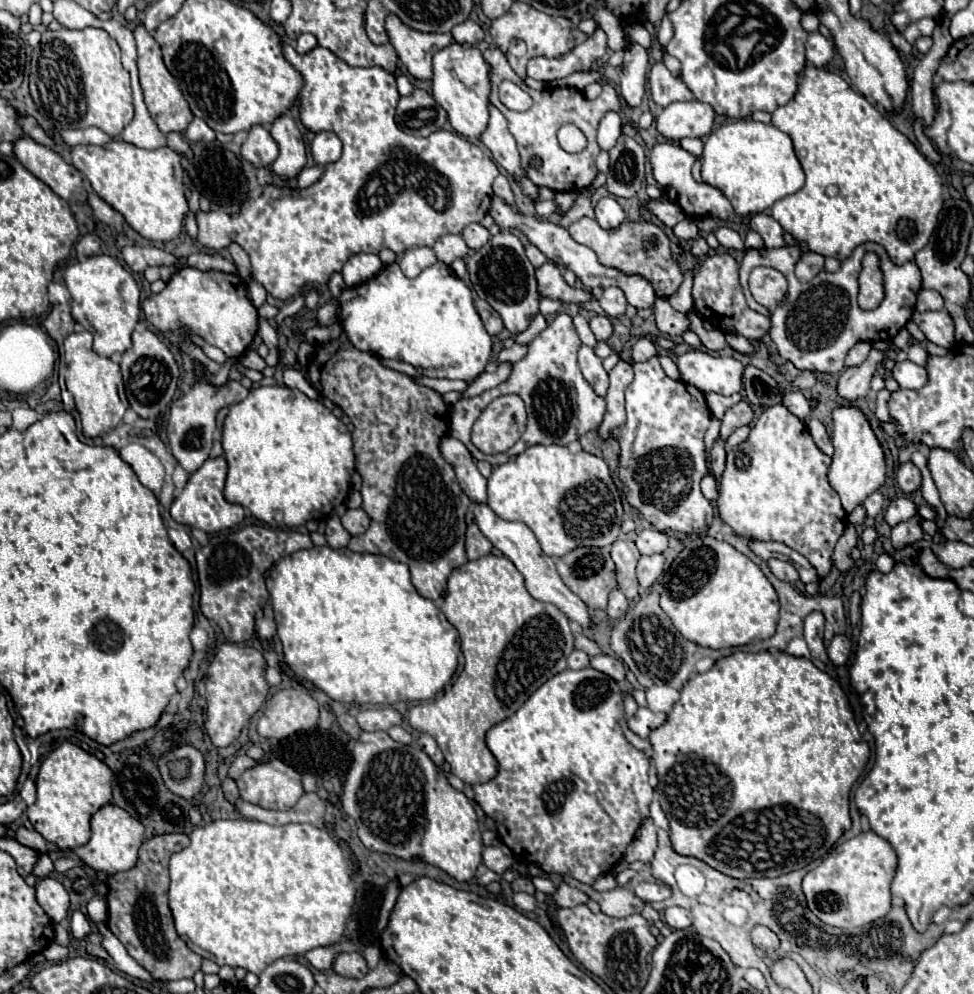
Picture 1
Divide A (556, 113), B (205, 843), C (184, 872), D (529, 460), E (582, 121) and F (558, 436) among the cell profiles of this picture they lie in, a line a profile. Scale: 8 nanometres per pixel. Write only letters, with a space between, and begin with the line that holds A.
A E
B C
D
F

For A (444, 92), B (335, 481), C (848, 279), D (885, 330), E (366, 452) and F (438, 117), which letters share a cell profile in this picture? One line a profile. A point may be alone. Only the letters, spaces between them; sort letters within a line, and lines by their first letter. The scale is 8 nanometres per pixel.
A
B
C D
E
F

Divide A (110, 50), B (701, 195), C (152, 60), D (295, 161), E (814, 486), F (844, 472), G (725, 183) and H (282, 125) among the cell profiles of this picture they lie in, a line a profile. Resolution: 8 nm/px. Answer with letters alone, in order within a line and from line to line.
A
B
C
D H
E
F
G

